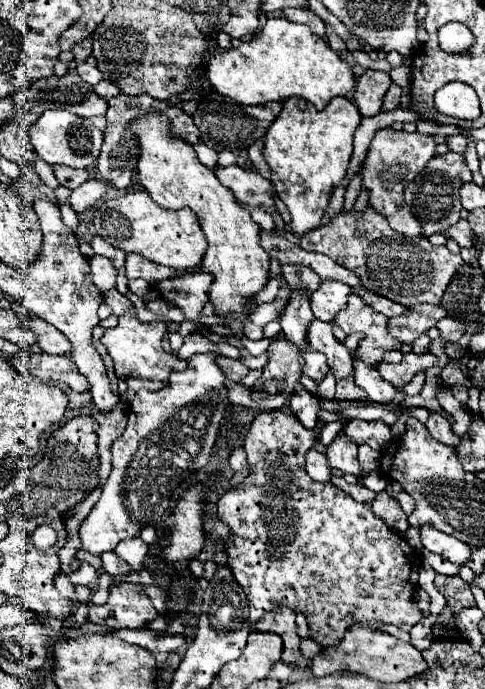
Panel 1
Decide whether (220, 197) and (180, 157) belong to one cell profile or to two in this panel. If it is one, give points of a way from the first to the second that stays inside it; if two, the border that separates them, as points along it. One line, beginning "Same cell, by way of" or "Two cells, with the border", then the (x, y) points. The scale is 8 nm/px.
Same cell, by way of (185, 173)

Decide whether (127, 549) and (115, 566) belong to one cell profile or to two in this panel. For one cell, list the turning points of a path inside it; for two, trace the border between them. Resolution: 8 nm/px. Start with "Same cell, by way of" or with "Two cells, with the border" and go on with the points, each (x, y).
Two cells, with the border (114, 551), (116, 556), (128, 562), (135, 571)

